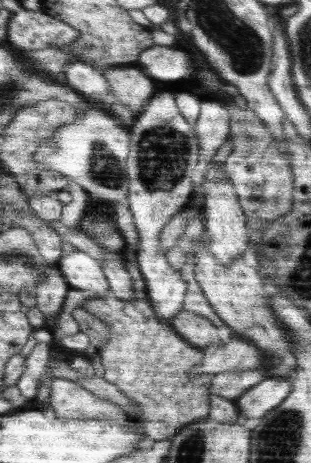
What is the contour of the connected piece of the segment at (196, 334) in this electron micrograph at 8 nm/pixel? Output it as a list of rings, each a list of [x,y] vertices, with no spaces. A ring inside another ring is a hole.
[[[184,307],[176,313],[171,321],[171,327],[176,330],[192,347],[203,351],[210,344],[221,344],[218,327],[200,314],[185,310]]]

